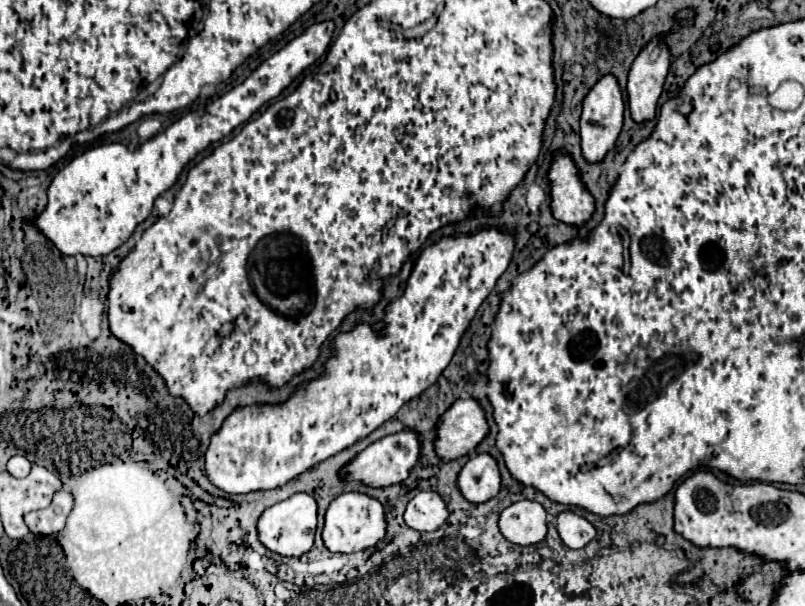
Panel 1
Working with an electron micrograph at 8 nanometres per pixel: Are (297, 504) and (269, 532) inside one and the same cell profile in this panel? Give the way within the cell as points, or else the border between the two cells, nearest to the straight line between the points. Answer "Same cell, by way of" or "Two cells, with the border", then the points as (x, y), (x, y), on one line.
Same cell, by way of (277, 516)

